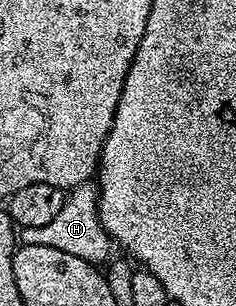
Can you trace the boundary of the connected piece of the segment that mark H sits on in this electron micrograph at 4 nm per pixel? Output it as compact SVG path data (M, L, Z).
M96 182L81 183L66 194L63 205L47 225L22 227L19 231L20 242L24 245L48 245L51 249L60 249L63 253L71 253L71 257L80 257L82 261L94 265L105 265L110 262L109 234L103 229L99 209L97 208Z

